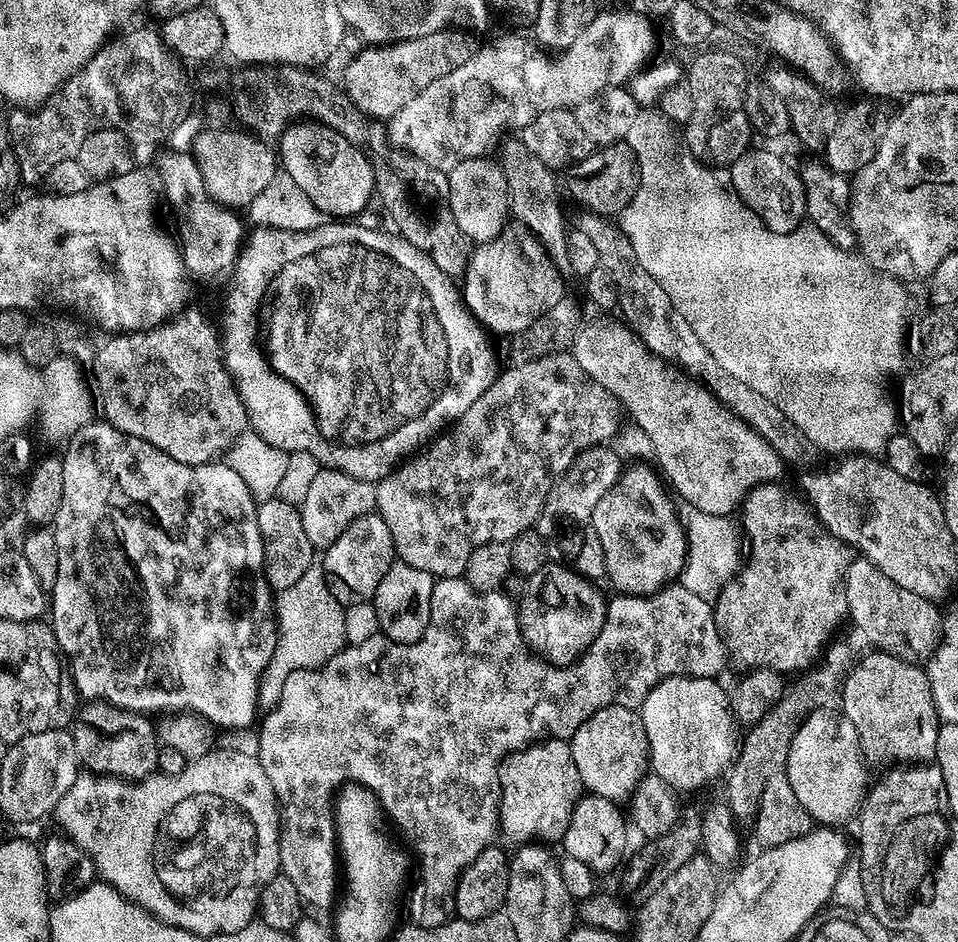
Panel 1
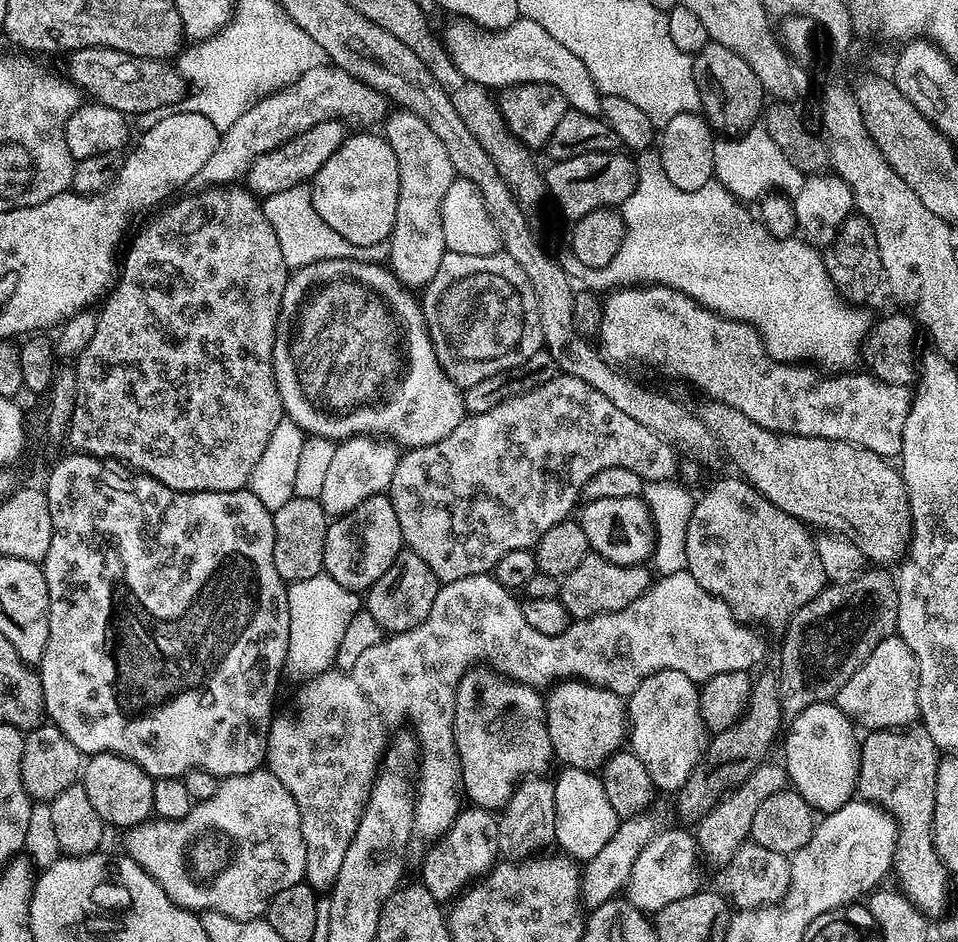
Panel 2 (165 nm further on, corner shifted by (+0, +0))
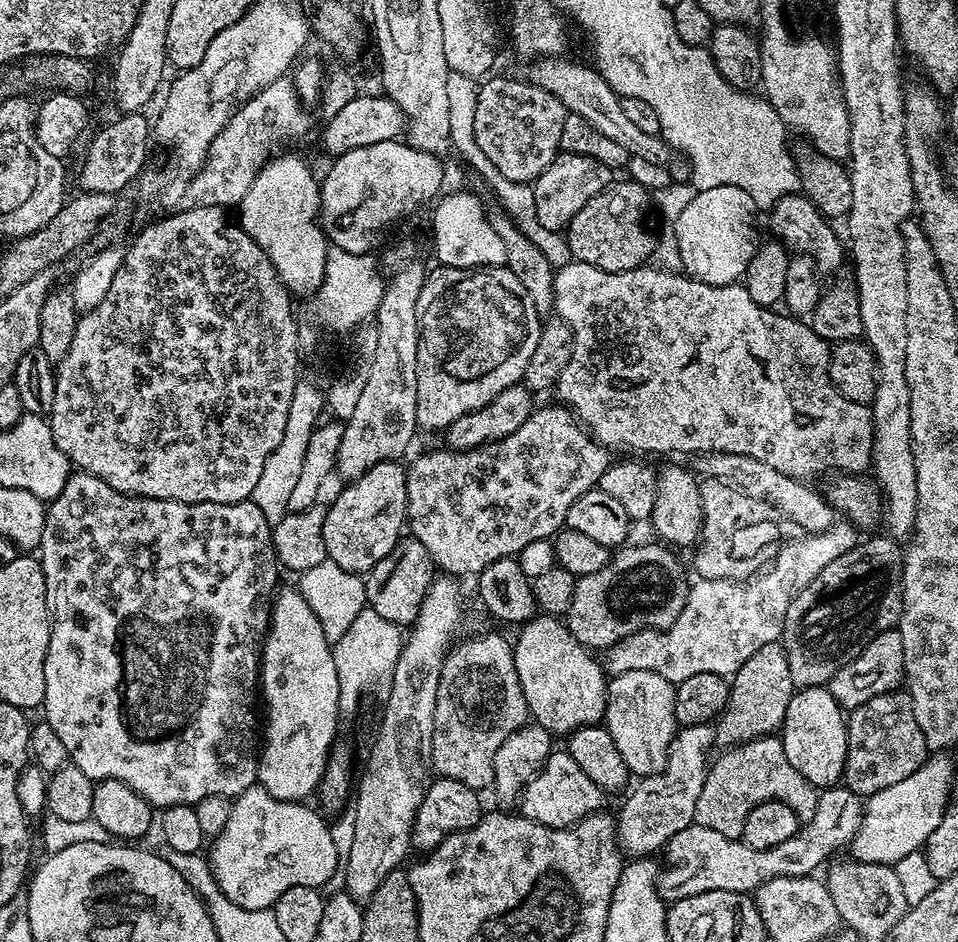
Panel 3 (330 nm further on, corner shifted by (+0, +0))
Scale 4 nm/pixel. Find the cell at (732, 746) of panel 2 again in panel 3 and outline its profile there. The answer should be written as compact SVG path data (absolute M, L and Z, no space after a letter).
M777 642L754 650L746 662L731 677L728 690L728 704L715 721L716 744L721 749L731 748L733 744L745 744L747 740L756 740L759 736L773 735L783 725L786 718L786 706L794 685L790 678L790 662L786 662L786 650L783 643Z

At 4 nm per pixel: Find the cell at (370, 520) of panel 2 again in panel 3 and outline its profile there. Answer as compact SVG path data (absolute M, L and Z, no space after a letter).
M395 460L380 461L371 466L358 479L345 483L333 504L327 505L326 522L322 526L322 538L326 538L326 554L342 570L366 574L402 538L408 518L406 478L403 463Z

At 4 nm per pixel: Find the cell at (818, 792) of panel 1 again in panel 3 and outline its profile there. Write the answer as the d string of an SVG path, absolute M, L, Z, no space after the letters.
M827 687L793 691L790 706L786 706L782 739L790 766L794 766L794 770L798 770L806 782L810 782L817 790L841 783L848 745L848 721L845 709L828 693Z

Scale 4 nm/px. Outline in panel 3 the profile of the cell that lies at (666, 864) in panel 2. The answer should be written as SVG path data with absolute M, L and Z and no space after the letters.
M847 786L823 789L816 801L816 809L807 817L800 831L794 834L794 838L786 838L786 842L766 850L754 850L743 839L728 840L726 834L718 834L718 830L710 830L710 826L694 822L670 838L666 849L668 865L665 863L656 877L656 889L665 902L671 902L702 894L706 890L752 894L761 884L770 882L770 878L813 875L817 871L815 868L835 848L851 843L864 817L864 804L860 799Z

